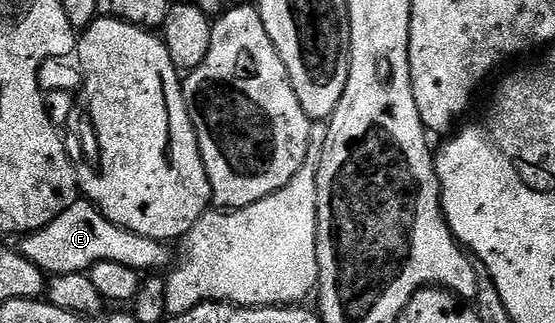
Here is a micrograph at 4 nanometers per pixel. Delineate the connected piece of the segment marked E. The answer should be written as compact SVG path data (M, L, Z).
M76 201L73 205L69 205L69 209L65 209L65 213L61 213L61 217L57 217L49 225L45 225L45 229L22 236L21 243L23 243L21 244L23 256L29 261L33 261L33 265L37 265L51 277L69 273L87 273L99 263L125 265L140 273L159 273L164 270L162 267L170 268L173 263L171 251L167 248L170 246L165 245L164 240L141 237L137 233L119 227L113 221L106 219L90 201Z

